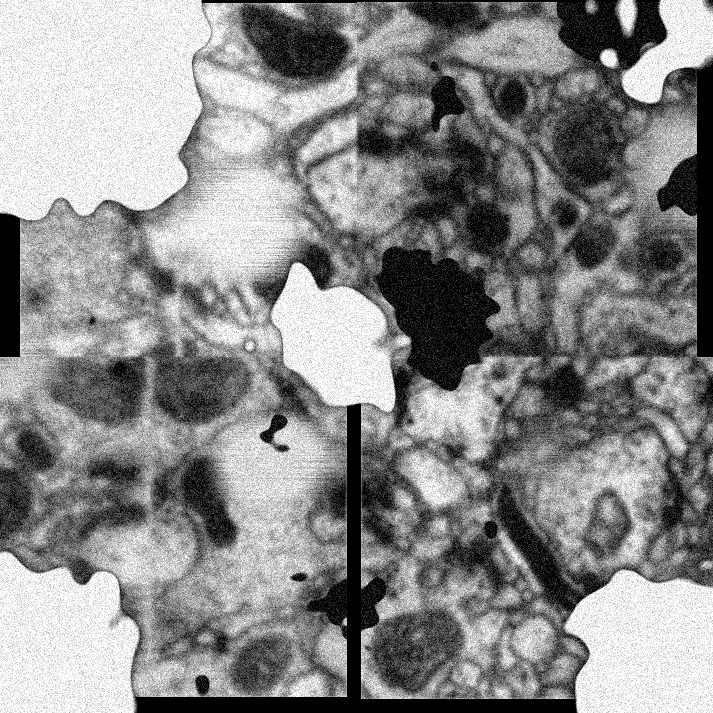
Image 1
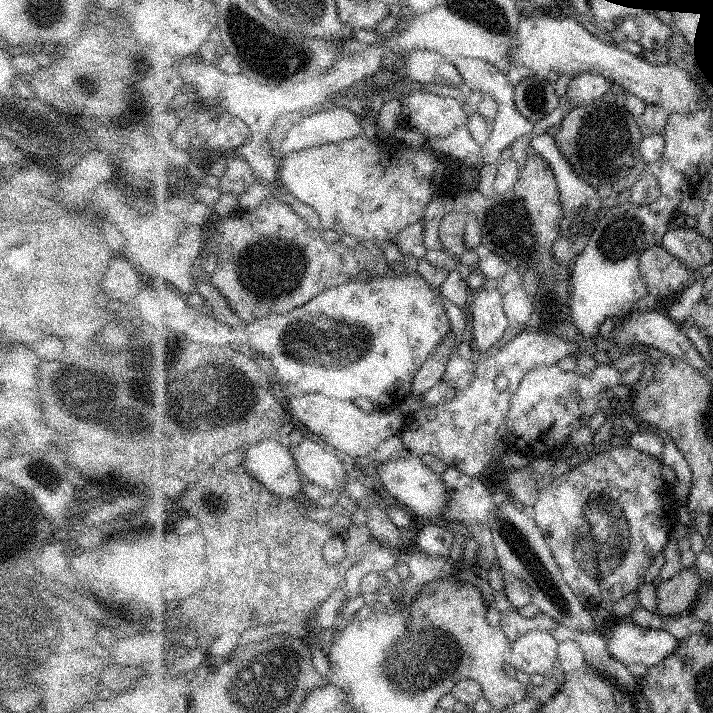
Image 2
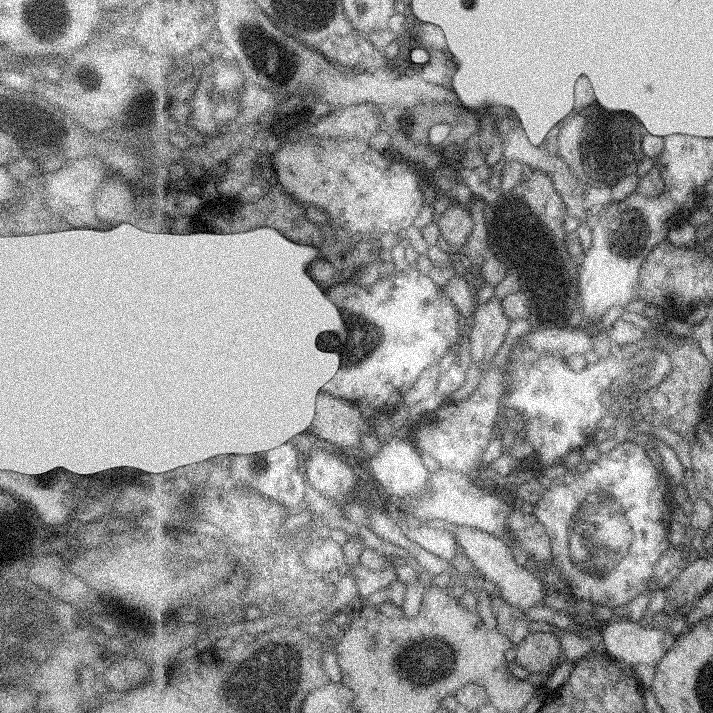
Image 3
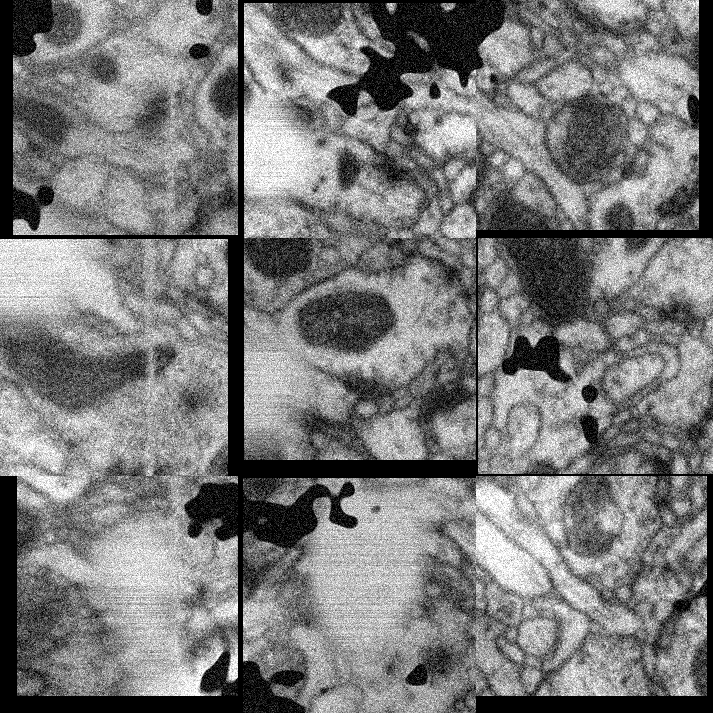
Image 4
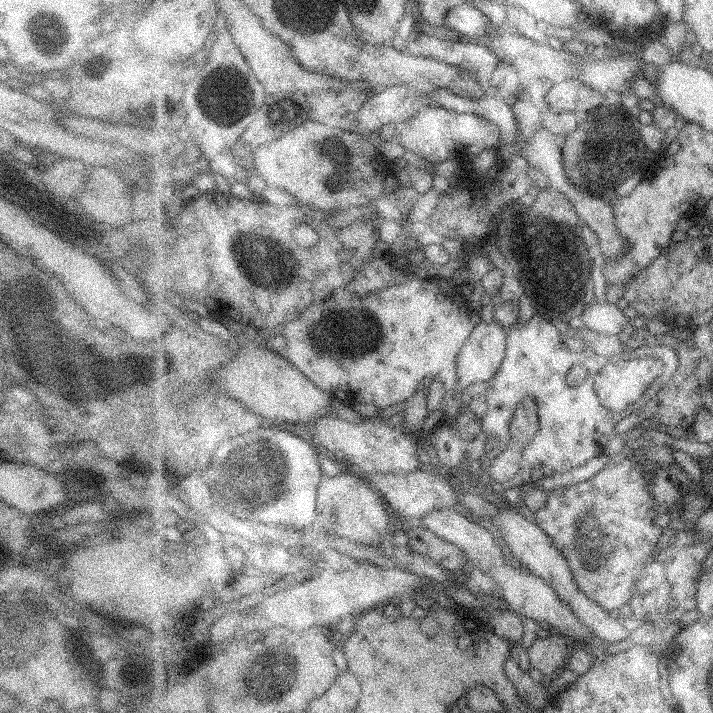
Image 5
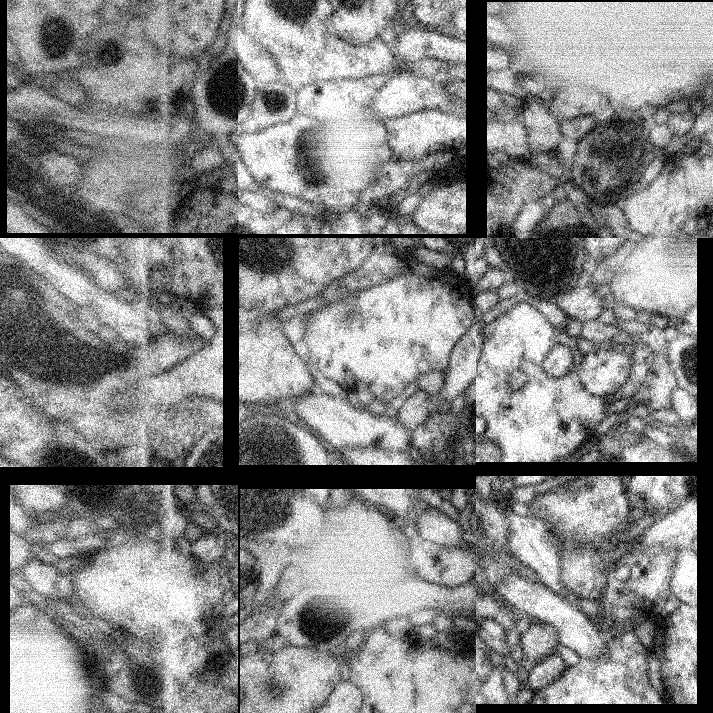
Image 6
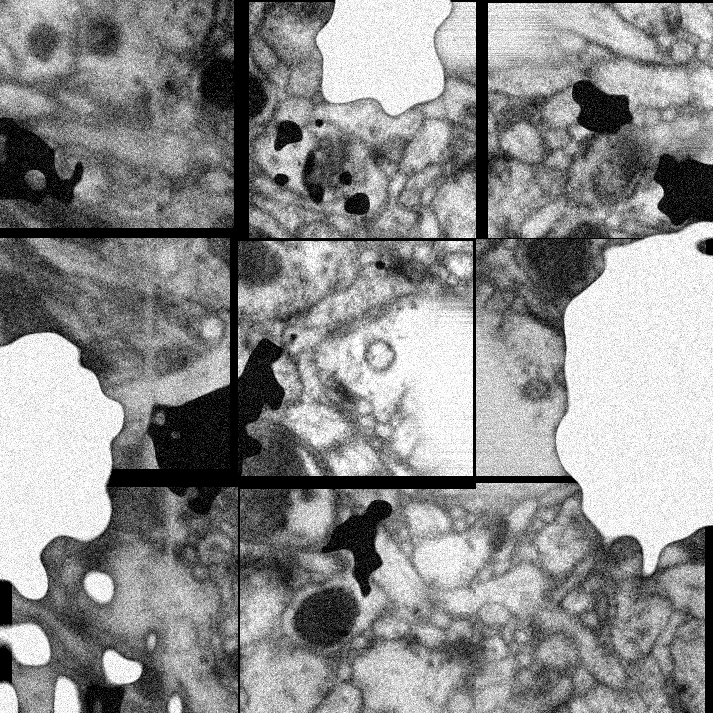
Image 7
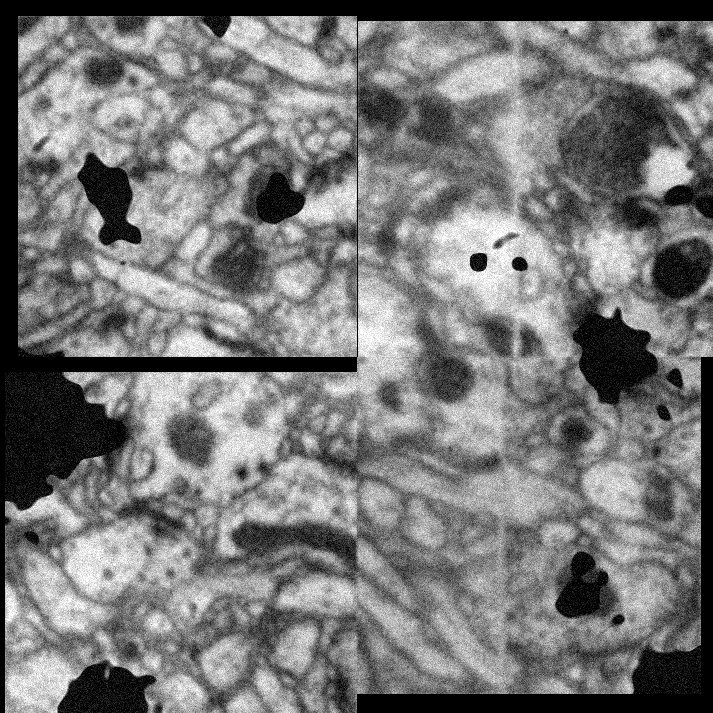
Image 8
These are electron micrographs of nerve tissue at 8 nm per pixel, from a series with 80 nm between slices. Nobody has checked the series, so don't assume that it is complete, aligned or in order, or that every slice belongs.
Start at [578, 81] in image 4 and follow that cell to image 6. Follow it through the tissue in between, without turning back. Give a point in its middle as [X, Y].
[576, 100]

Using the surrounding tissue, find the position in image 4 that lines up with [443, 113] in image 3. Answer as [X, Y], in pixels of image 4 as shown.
[449, 115]

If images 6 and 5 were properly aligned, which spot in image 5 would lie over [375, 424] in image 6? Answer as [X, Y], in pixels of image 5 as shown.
[374, 435]

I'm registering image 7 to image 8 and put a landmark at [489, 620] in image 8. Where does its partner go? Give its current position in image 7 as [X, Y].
[137, 276]

